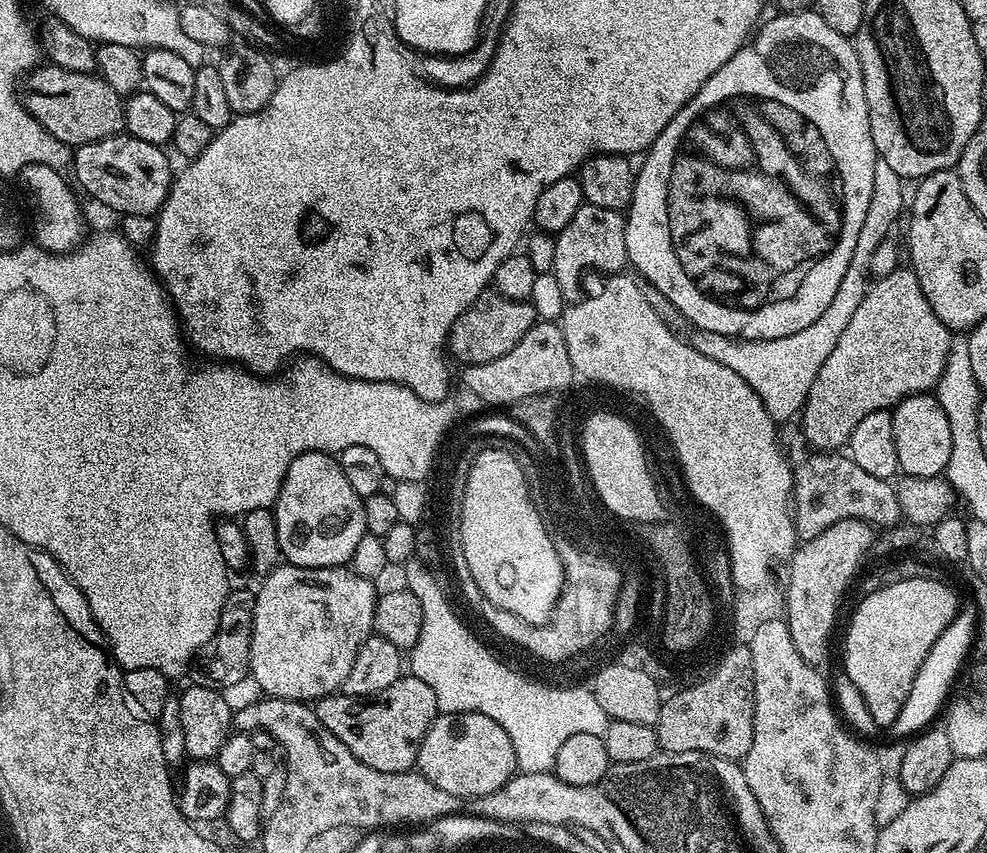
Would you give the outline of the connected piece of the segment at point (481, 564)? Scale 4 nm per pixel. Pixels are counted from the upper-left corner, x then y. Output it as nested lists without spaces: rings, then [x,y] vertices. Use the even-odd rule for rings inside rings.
[[[497,446],[478,454],[469,470],[468,480],[463,486],[462,499],[458,504],[460,514],[460,537],[458,545],[462,558],[477,583],[478,590],[487,603],[502,610],[510,610],[528,624],[546,624],[552,619],[552,612],[560,597],[565,581],[565,571],[558,550],[548,536],[543,519],[535,508],[535,499],[527,492],[526,481],[510,455]]]

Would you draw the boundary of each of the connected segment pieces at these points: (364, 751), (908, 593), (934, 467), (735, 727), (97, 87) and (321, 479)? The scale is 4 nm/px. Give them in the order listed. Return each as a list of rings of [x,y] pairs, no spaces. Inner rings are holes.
[[[411,674],[401,675],[394,686],[386,686],[386,690],[373,696],[323,696],[315,709],[326,730],[330,730],[354,758],[383,772],[407,772],[415,765],[424,735],[438,715],[434,690]]]
[[[931,575],[894,582],[864,596],[844,636],[843,675],[858,686],[880,730],[891,729],[931,646],[956,616],[956,596]]]
[[[935,395],[907,396],[892,412],[894,422],[894,446],[898,446],[900,472],[904,476],[930,479],[939,477],[950,462],[950,422],[946,422],[946,410]]]
[[[741,642],[740,645],[729,647],[728,650],[731,656],[728,656],[727,660],[723,662],[723,668],[707,678],[706,684],[702,684],[700,688],[692,689],[690,692],[686,688],[680,688],[676,690],[676,693],[672,697],[665,699],[660,706],[660,713],[658,714],[658,722],[654,725],[656,729],[656,737],[660,740],[660,748],[665,752],[701,752],[702,754],[710,754],[711,756],[717,756],[718,758],[726,758],[727,760],[734,760],[737,762],[743,761],[746,754],[750,754],[750,746],[754,742],[754,702],[756,701],[756,695],[754,694],[754,666],[752,665],[752,655],[748,649],[747,643]]]
[[[41,63],[27,73],[22,99],[25,110],[45,130],[69,146],[98,142],[124,128],[124,100],[96,74],[74,74],[74,70],[62,70],[57,64]]]
[[[304,452],[298,458],[294,458],[294,462],[290,462],[274,511],[281,557],[287,563],[298,565],[299,568],[339,569],[340,564],[347,565],[351,561],[358,541],[366,535],[364,501],[358,494],[354,494],[346,474],[342,474],[339,459],[326,452]]]

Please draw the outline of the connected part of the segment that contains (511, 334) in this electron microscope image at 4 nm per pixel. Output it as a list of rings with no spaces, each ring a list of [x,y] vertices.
[[[485,290],[471,306],[454,322],[448,333],[447,351],[453,361],[461,360],[461,365],[485,364],[510,354],[514,346],[537,323],[535,308],[528,300],[506,300],[495,290]]]

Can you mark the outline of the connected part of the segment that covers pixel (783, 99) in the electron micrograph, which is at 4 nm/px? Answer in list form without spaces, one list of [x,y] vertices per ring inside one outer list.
[[[815,10],[780,12],[772,22],[759,26],[758,31],[749,39],[748,43],[734,54],[734,58],[730,58],[730,62],[726,62],[726,66],[719,68],[702,86],[702,90],[698,90],[698,94],[694,94],[694,98],[690,98],[690,102],[686,102],[686,106],[682,106],[682,110],[678,110],[678,114],[674,114],[674,118],[666,126],[666,130],[662,130],[662,134],[658,134],[658,138],[643,157],[643,160],[645,159],[644,165],[641,168],[639,165],[636,172],[634,194],[631,204],[626,209],[624,221],[628,263],[633,269],[636,267],[684,315],[683,319],[687,323],[697,328],[710,330],[714,334],[737,336],[740,340],[769,340],[770,338],[786,338],[786,334],[798,334],[798,330],[810,326],[810,322],[816,321],[825,312],[826,306],[830,306],[830,302],[838,290],[838,285],[842,282],[842,274],[846,274],[846,266],[850,266],[850,254],[854,254],[854,242],[858,242],[858,230],[862,230],[862,222],[866,222],[866,210],[870,206],[870,194],[874,190],[874,162],[877,158],[874,138],[870,134],[870,114],[866,106],[862,66],[856,53],[855,43],[849,37],[838,34],[838,30],[826,26],[826,22],[822,22],[822,18]]]

